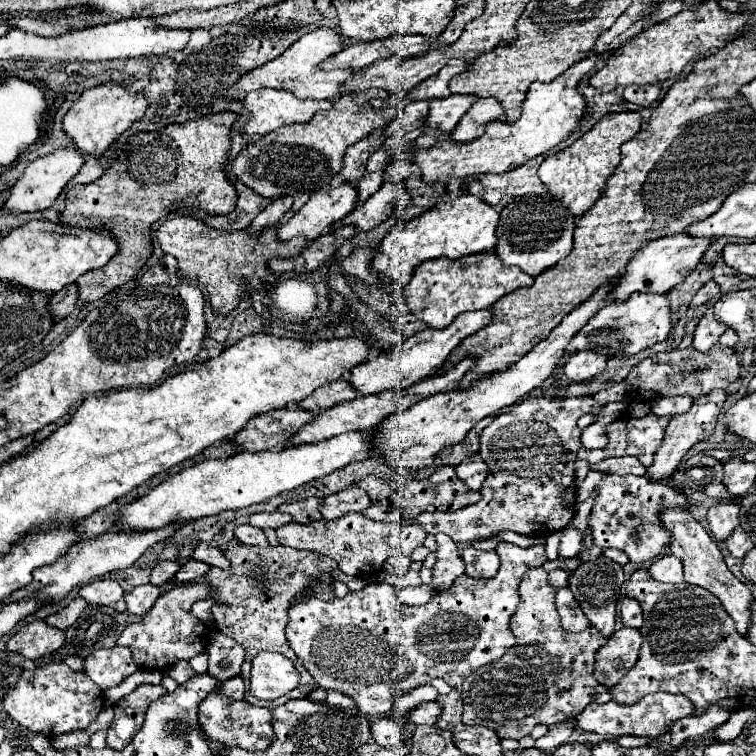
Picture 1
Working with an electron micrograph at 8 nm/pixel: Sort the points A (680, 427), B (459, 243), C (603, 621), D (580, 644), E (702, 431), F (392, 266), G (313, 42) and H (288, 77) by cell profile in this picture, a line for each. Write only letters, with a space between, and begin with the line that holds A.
A E
B F
C
D
G H

